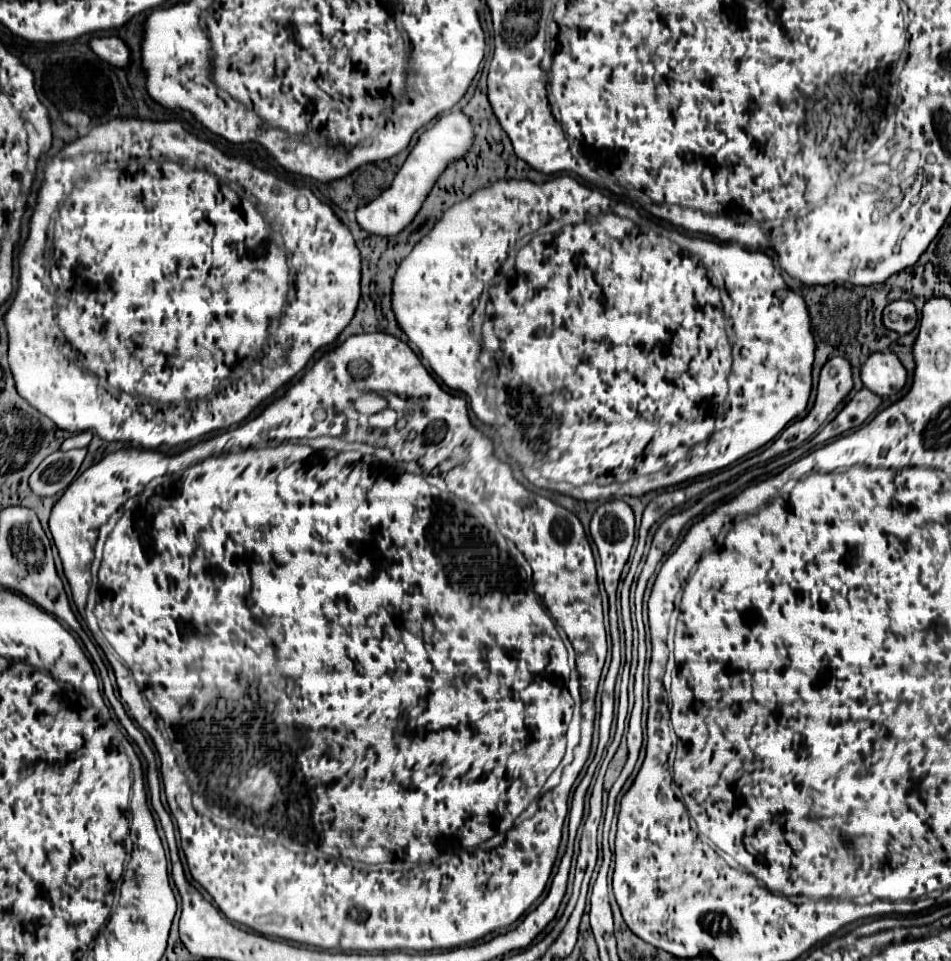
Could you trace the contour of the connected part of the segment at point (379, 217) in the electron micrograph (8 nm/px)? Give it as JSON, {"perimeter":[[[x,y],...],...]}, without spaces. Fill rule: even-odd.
{"perimeter":[[[447,112],[447,114],[439,116],[439,120],[419,136],[415,148],[409,152],[405,164],[395,174],[393,184],[381,196],[377,196],[369,204],[357,208],[355,216],[357,216],[359,226],[377,236],[399,234],[415,218],[415,214],[421,208],[423,200],[427,198],[433,182],[439,178],[439,174],[445,170],[445,166],[451,160],[465,156],[471,142],[473,142],[473,130],[471,130],[471,124],[465,114]]]}

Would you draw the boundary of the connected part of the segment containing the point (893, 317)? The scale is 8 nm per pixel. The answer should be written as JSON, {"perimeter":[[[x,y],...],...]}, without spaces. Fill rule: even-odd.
{"perimeter":[[[895,300],[895,302],[887,304],[883,310],[883,324],[885,324],[885,328],[889,328],[897,334],[911,332],[917,324],[917,310],[915,310],[913,302]]]}

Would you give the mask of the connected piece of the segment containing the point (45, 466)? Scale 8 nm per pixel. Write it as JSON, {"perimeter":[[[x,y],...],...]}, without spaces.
{"perimeter":[[[69,450],[69,452],[53,452],[49,454],[39,468],[31,474],[29,486],[37,496],[55,496],[65,490],[77,476],[87,450]]]}

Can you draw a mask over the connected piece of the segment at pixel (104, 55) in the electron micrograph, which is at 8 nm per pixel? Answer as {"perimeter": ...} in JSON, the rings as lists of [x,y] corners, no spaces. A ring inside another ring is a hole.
{"perimeter":[[[115,36],[93,38],[91,48],[101,60],[105,60],[105,62],[109,62],[113,66],[119,66],[119,68],[125,68],[129,64],[129,60],[131,60],[129,46],[121,38],[115,38]]]}

